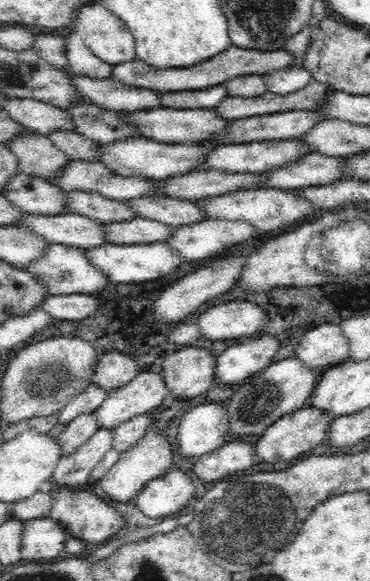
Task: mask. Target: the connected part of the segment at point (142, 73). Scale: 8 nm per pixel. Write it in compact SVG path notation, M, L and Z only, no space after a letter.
M231 46L217 57L209 59L207 63L199 63L189 68L155 68L141 59L133 59L131 62L124 62L112 67L110 77L119 80L120 83L130 85L130 87L143 88L157 93L203 90L215 85L222 85L228 79L233 79L241 75L263 75L269 71L285 70L294 67L294 57L287 51L278 50L273 52L261 52L258 50L243 50L236 46Z

